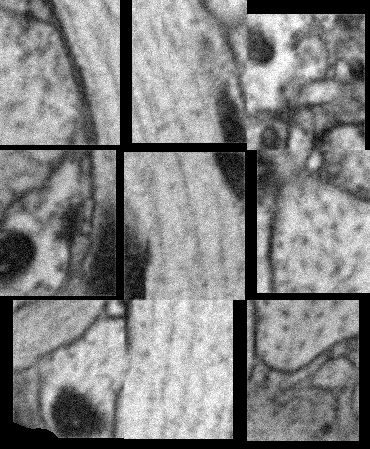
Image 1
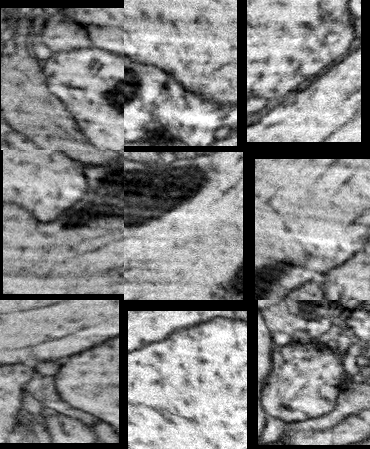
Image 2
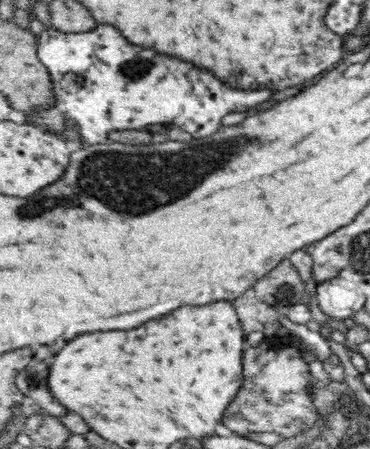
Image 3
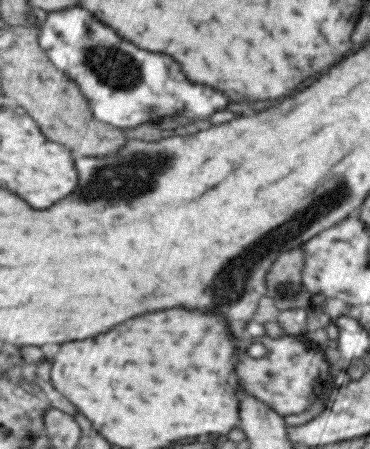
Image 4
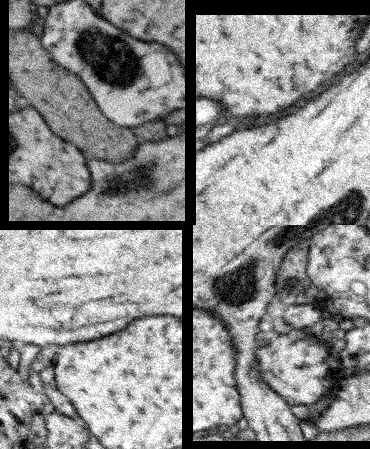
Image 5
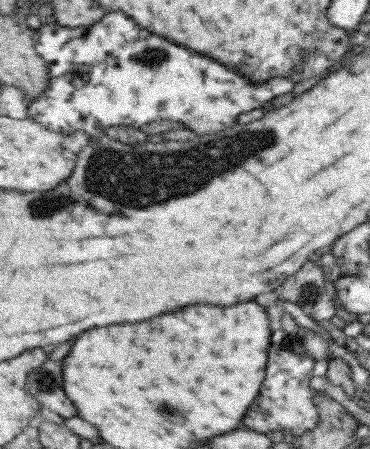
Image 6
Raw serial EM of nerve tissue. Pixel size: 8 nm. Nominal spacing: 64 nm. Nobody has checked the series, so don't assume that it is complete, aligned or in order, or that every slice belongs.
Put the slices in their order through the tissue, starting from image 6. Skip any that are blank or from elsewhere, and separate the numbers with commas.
6, 3, 2, 1, 4, 5

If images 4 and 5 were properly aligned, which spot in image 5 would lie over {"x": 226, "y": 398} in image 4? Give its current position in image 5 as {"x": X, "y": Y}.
{"x": 232, "y": 390}

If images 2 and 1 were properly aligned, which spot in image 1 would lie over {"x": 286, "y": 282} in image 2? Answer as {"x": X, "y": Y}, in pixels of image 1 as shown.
{"x": 246, "y": 129}

